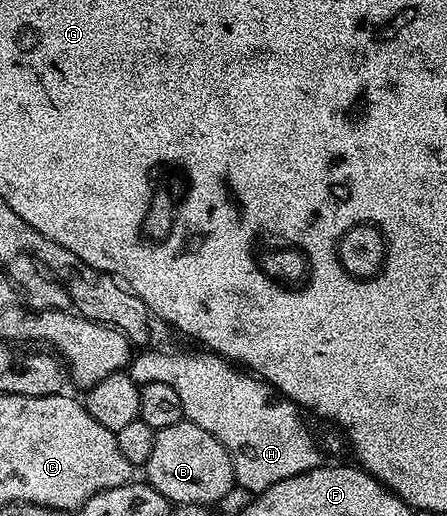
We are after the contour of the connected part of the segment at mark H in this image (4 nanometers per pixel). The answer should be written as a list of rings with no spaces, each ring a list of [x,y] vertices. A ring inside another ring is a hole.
[[[165,351],[138,352],[141,354],[138,357],[136,354],[127,366],[129,378],[136,381],[138,386],[143,386],[149,381],[168,383],[183,402],[184,420],[203,427],[203,431],[211,431],[211,435],[215,435],[215,439],[223,443],[233,461],[234,482],[238,486],[242,485],[249,495],[259,494],[283,479],[291,479],[322,464],[323,457],[317,450],[308,427],[301,422],[302,414],[298,406],[292,401],[274,395],[270,386],[262,383],[256,376],[234,367],[230,362],[215,355],[206,355],[204,352],[201,352],[202,354],[161,352]]]

